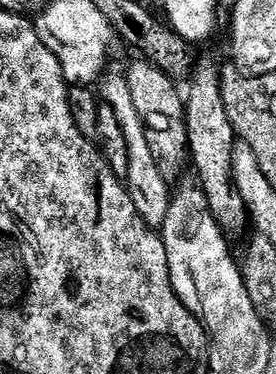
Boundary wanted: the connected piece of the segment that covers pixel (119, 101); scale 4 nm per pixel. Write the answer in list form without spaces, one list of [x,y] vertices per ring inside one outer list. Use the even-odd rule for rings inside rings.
[[[108,73],[102,79],[103,90],[102,97],[105,99],[106,105],[116,114],[119,122],[120,135],[123,134],[125,146],[127,148],[127,178],[125,174],[125,182],[128,190],[131,191],[131,199],[139,212],[149,220],[154,219],[153,216],[162,215],[167,212],[171,203],[172,189],[168,177],[162,173],[158,166],[155,150],[149,140],[147,140],[146,124],[139,115],[137,104],[133,102],[133,93],[130,91],[130,84],[126,77],[121,73]]]

